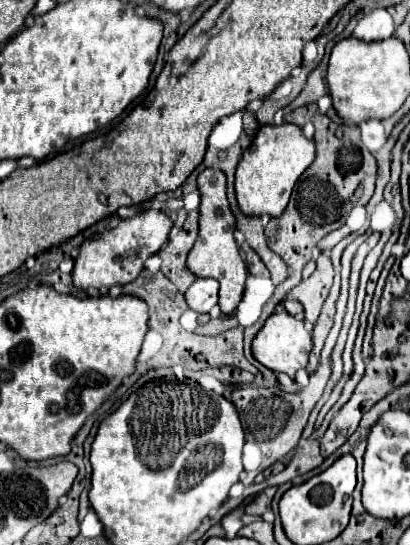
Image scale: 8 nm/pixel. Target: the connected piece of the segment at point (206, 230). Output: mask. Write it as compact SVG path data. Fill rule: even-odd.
M205 168L197 178L197 186L201 192L199 236L187 256L187 268L199 278L215 278L219 282L219 308L223 314L233 314L243 296L247 268L233 238L235 220L225 196L225 174L215 168Z

